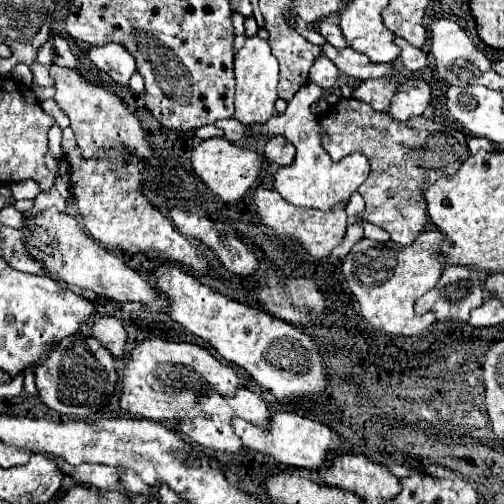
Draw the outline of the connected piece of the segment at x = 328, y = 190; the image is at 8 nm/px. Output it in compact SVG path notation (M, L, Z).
M311 82L305 83L299 93L295 94L293 101L287 105L285 115L273 115L263 127L259 127L259 135L283 135L297 149L295 163L291 167L279 167L273 175L273 189L291 205L329 211L337 203L349 203L351 195L367 179L369 163L367 157L359 153L353 153L347 159L335 163L319 145L319 123L311 111L311 104L320 100L323 92L321 87Z

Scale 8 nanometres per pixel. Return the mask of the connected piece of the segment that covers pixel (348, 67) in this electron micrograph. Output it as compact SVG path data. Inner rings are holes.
M329 43L323 45L323 53L349 77L365 81L367 77L395 77L397 81L405 79L405 73L395 63L371 63L365 55L359 55L351 47L335 49L329 47Z

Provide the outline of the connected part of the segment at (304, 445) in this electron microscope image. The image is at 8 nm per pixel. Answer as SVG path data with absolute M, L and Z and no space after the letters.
M285 411L275 413L269 419L265 429L259 425L253 425L245 419L239 419L239 417L233 417L231 425L247 449L257 451L257 453L265 453L265 455L273 457L275 461L279 461L283 465L291 465L291 467L305 467L305 469L319 467L325 461L329 449L335 449L341 443L339 437L323 423L299 417L295 413L285 413Z

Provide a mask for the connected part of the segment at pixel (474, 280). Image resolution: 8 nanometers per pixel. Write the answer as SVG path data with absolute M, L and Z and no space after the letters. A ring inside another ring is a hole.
M445 267L437 285L427 291L421 299L415 303L415 315L423 313L435 313L437 321L449 321L449 323L465 323L469 319L471 309L479 307L483 303L483 275L479 271L467 271L467 267Z

